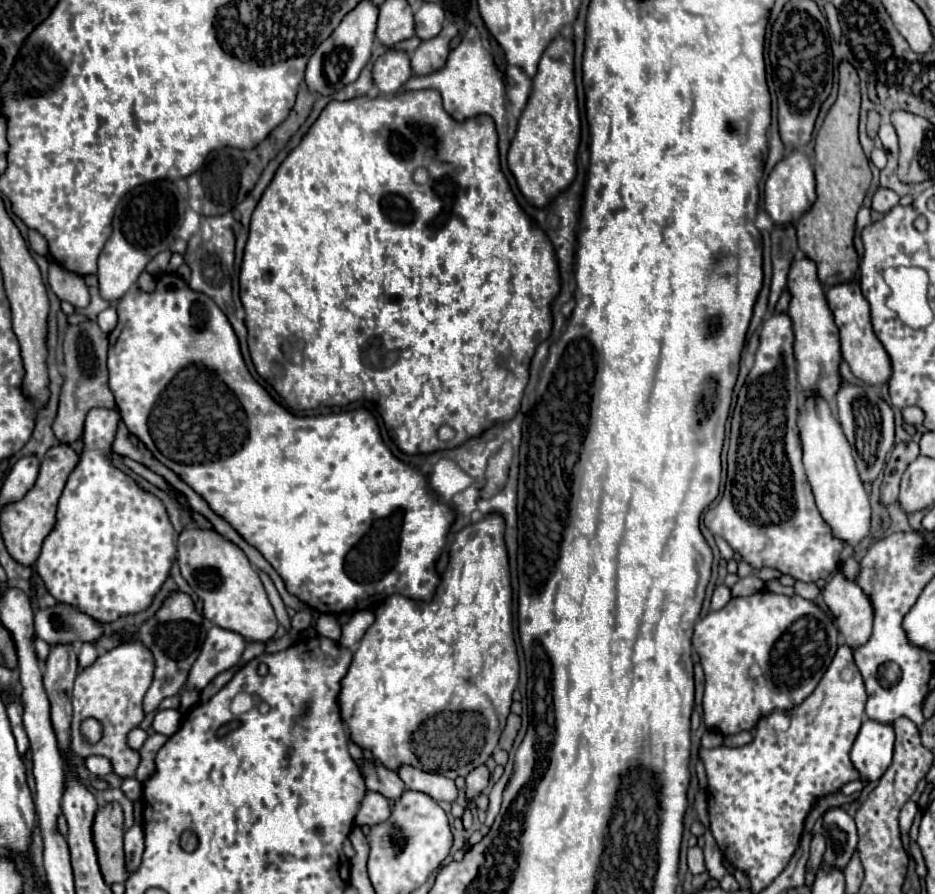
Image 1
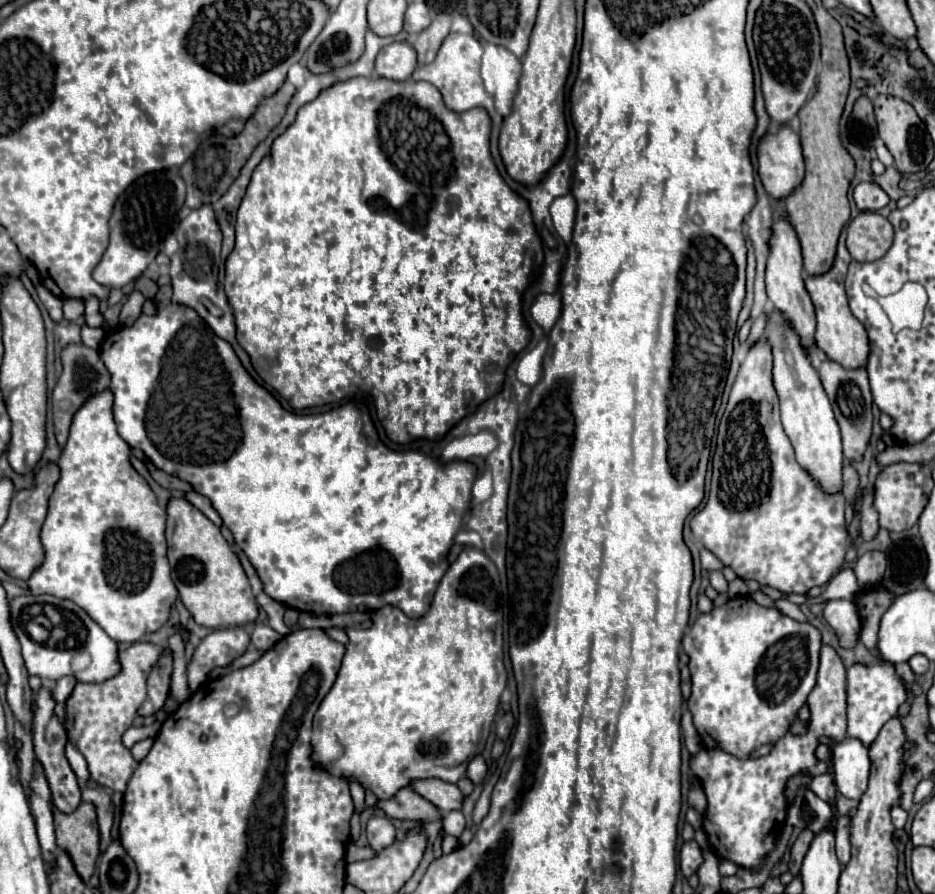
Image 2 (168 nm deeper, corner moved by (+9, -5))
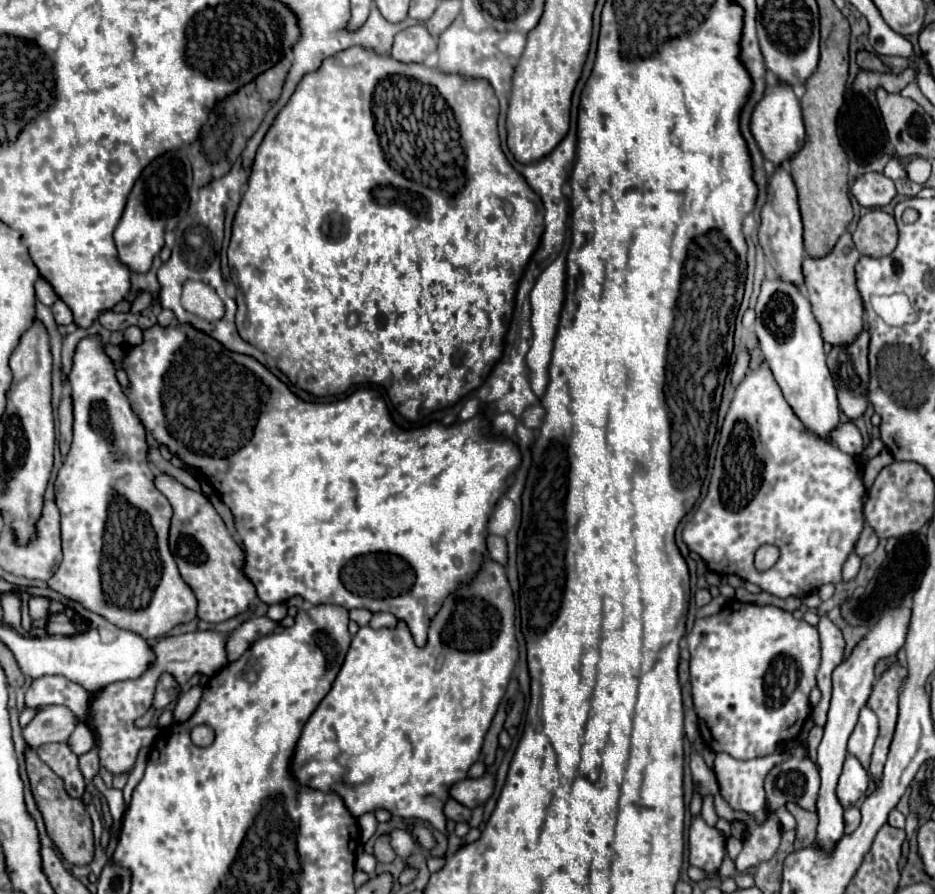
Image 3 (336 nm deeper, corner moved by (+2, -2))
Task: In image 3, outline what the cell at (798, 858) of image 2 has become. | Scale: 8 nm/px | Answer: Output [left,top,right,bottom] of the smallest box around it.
[788,805,818,849]

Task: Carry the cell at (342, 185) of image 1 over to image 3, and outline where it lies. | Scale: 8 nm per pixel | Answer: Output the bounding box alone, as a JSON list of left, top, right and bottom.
[228,45,544,421]

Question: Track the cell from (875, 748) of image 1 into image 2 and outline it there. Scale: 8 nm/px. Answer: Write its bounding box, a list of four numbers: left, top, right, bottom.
[833,738,869,798]

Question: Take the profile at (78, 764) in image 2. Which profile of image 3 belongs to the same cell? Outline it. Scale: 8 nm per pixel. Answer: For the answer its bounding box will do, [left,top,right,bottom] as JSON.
[68,723,94,755]

